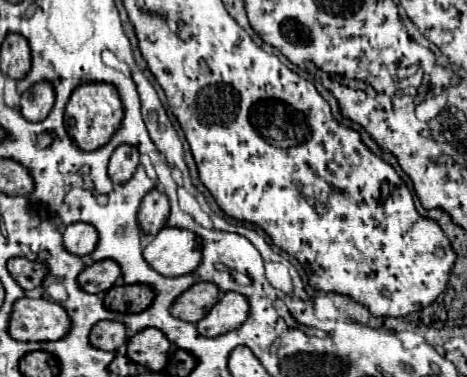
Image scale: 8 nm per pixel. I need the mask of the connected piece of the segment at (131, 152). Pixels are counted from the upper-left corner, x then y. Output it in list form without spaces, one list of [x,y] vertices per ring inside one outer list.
[[[119,145],[109,159],[109,177],[115,183],[125,183],[131,179],[139,165],[139,151],[133,145]]]

